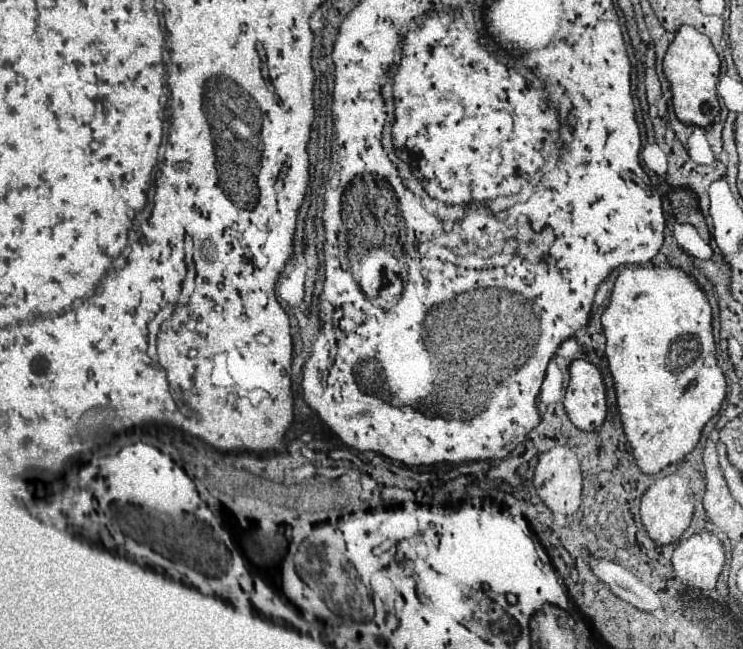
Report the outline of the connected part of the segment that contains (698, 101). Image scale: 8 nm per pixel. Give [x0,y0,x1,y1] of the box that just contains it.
[664,26,720,128]

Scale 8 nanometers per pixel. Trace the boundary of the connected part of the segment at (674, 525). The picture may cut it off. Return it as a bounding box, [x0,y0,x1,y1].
[640,474,694,544]

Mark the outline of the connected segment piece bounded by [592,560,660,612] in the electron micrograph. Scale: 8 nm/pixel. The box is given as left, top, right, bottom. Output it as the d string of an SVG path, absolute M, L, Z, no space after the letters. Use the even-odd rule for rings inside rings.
M592 560L592 568L602 582L606 582L622 600L630 602L638 610L656 612L660 608L658 594L618 562Z

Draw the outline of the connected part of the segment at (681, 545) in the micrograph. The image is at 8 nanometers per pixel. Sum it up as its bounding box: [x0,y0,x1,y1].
[672,532,724,588]

